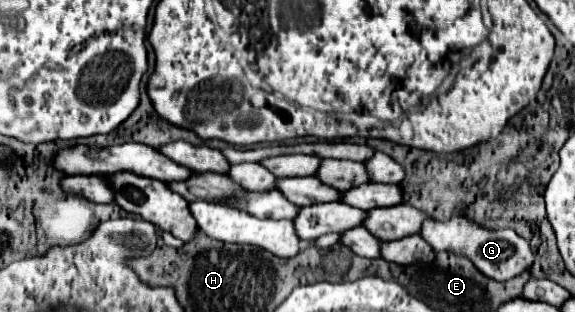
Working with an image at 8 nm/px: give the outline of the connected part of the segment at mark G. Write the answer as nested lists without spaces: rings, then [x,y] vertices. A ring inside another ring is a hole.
[[[458,206],[452,210],[450,218],[446,222],[436,220],[436,218],[426,218],[420,228],[420,236],[432,246],[434,252],[450,252],[450,254],[460,254],[470,258],[470,262],[488,278],[494,278],[498,282],[510,280],[530,268],[534,256],[526,240],[522,240],[514,230],[504,228],[504,230],[490,230],[478,222],[474,222],[466,214],[466,206]]]

